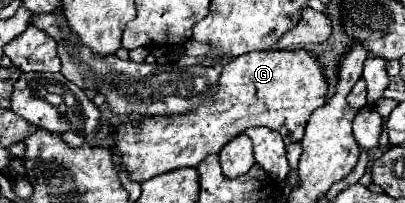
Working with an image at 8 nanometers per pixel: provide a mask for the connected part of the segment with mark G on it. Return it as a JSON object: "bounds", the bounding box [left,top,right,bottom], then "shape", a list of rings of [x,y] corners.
{"bounds":[114,48,328,182],"shape":[[[304,48],[252,52],[222,66],[218,94],[200,104],[198,110],[124,122],[116,130],[114,142],[130,178],[144,182],[182,166],[198,166],[204,156],[218,154],[226,142],[250,126],[278,130],[286,146],[300,142],[310,114],[324,102],[328,102],[328,82],[318,54]]]}

